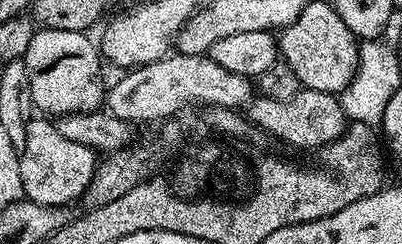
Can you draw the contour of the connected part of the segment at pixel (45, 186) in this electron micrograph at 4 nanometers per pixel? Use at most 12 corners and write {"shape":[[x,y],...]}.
{"shape":[[49,117],[26,123],[23,195],[77,203],[100,163]]}

